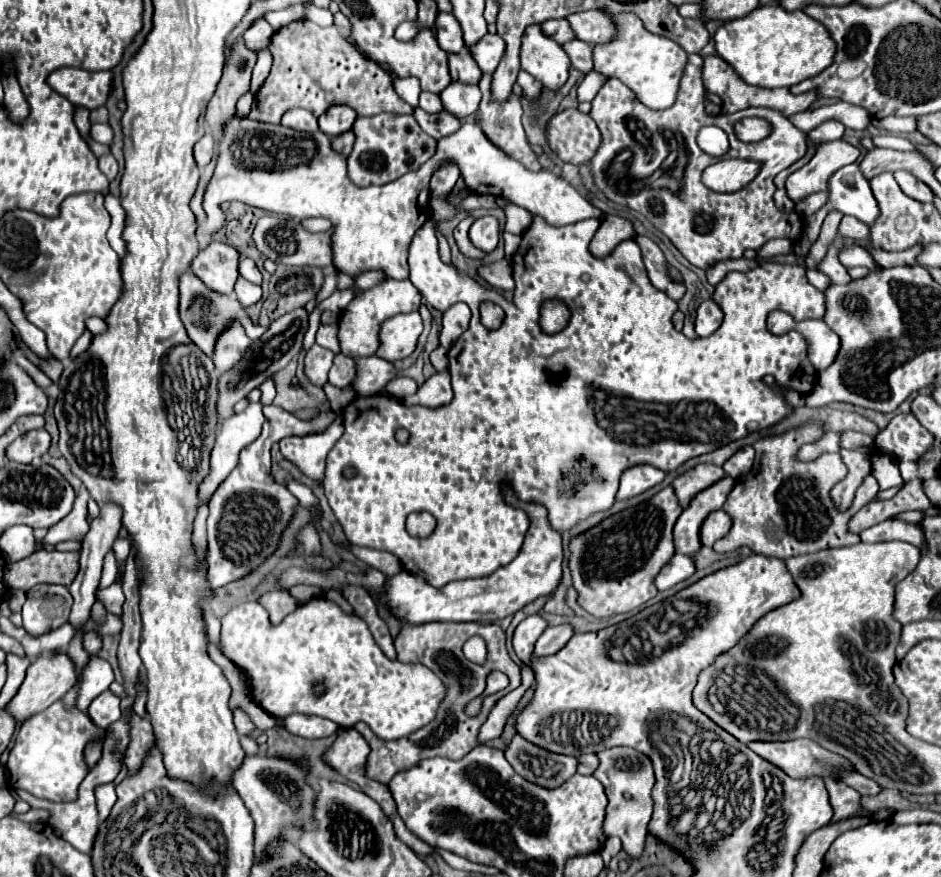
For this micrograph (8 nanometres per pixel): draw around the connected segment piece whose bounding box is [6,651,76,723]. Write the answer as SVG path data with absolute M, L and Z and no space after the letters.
M64 651L60 655L40 655L40 657L32 659L32 663L26 671L24 683L20 685L14 699L6 705L6 709L16 719L16 723L24 723L32 715L48 709L54 701L62 699L64 693L68 693L72 689L72 683L76 683L76 669L72 667L72 663L68 663L68 655L64 655Z

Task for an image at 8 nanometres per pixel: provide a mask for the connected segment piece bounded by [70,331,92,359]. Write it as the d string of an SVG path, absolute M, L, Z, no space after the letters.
M86 331L86 333L74 343L74 347L72 347L72 351L70 351L70 359L76 359L78 355L82 355L82 353L90 347L90 341L92 341L92 333Z

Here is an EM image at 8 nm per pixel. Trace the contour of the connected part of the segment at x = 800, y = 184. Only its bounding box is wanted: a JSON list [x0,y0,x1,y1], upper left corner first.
[786,139,858,203]

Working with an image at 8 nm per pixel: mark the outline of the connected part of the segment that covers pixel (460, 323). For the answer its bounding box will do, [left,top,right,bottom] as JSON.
[439,303,470,349]

